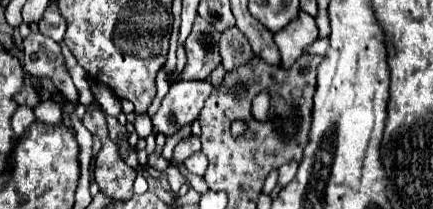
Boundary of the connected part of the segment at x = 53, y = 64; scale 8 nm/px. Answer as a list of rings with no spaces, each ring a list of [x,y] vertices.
[[[30,33],[22,45],[24,71],[36,79],[48,77],[70,103],[78,103],[78,89],[74,87],[70,73],[64,69],[60,45],[42,33]]]

